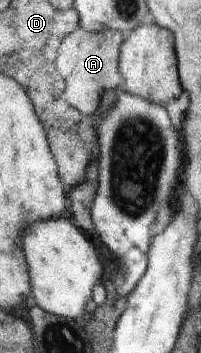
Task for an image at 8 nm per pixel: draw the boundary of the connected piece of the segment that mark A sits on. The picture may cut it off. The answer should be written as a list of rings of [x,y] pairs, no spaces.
[[[77,26],[74,32],[63,38],[55,60],[58,77],[67,83],[64,92],[58,93],[63,101],[75,107],[82,116],[92,116],[102,104],[103,91],[123,87],[124,79],[119,71],[120,45],[125,35],[113,30],[99,30],[88,32]]]

